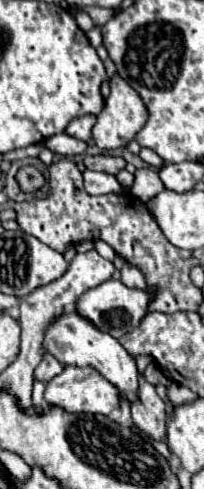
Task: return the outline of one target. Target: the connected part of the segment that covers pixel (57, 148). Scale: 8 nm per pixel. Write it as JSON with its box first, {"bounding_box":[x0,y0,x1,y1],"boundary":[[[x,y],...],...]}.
{"bounding_box":[44,134,88,156],"boundary":[[[56,134],[56,136],[50,136],[48,140],[44,140],[44,146],[50,148],[54,154],[58,156],[76,156],[76,154],[84,154],[88,144],[82,142],[82,140],[76,140],[68,134]]]}

